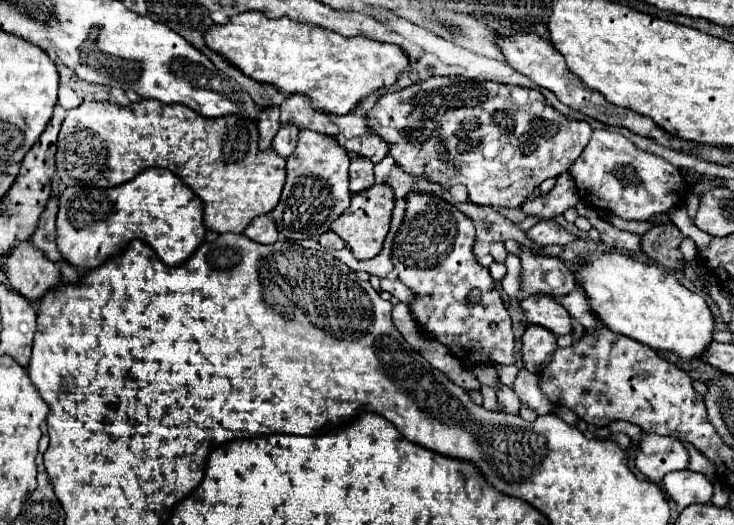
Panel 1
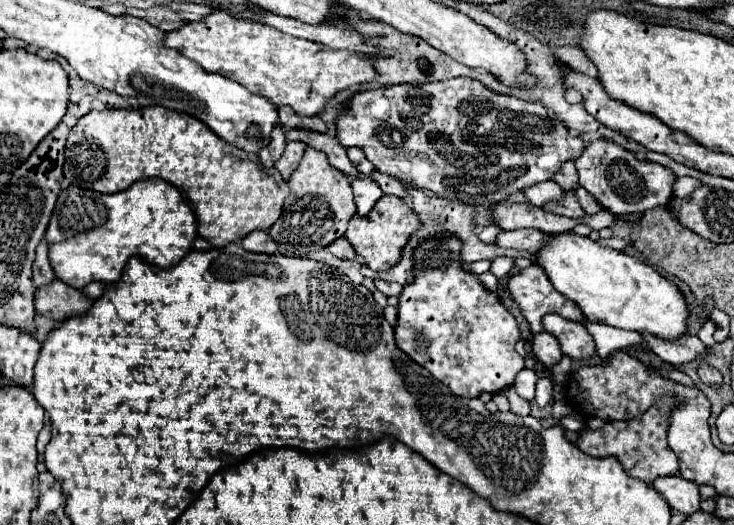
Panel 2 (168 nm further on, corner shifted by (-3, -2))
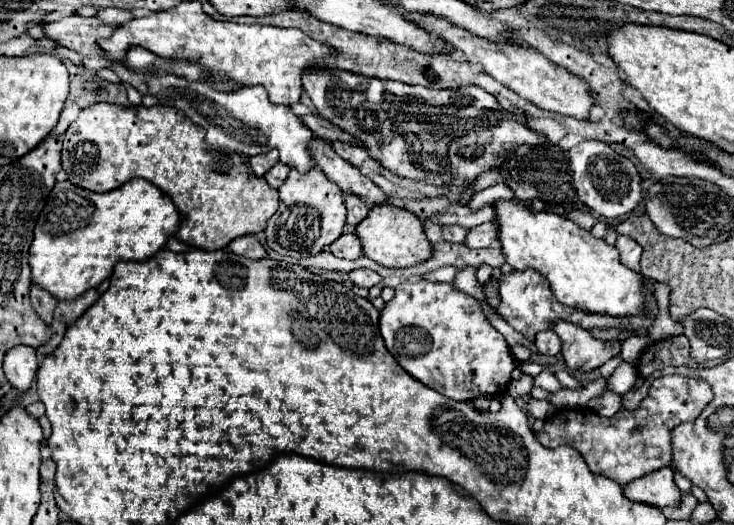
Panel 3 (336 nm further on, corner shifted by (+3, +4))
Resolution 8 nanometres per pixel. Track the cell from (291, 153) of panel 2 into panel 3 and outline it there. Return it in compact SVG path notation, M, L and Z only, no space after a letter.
M277 163L267 175L265 175L265 181L273 187L273 189L279 189L283 185L283 181L287 179L289 175L289 167L285 167L283 163Z

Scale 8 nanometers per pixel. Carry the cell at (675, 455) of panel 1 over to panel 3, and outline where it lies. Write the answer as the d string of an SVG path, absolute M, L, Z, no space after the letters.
M659 377L653 379L649 395L635 411L623 409L607 419L599 417L587 407L559 409L545 419L543 429L535 431L535 437L547 449L555 449L561 445L577 449L593 473L625 485L671 463L671 429L685 421L695 421L697 415L711 403L711 397L711 385L707 385L707 381L699 377Z

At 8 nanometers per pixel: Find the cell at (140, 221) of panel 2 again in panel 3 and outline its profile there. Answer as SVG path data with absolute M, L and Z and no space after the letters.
M131 179L115 191L93 193L81 187L75 187L69 181L55 183L47 205L43 207L35 231L33 243L29 247L29 265L31 265L31 283L47 289L57 301L75 299L87 289L97 287L101 281L111 277L113 267L119 261L145 261L165 247L167 239L177 231L179 211L175 209L171 197L159 191L155 185L143 179Z

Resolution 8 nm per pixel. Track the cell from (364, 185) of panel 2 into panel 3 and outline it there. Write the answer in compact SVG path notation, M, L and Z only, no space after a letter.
M347 195L345 205L347 205L347 229L355 229L355 225L359 225L367 217L369 205L355 195Z

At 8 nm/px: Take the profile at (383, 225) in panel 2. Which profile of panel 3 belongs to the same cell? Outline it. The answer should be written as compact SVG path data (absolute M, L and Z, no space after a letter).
M395 205L371 207L369 215L355 227L355 233L359 233L365 255L383 267L411 267L431 257L431 241L425 237L423 221Z

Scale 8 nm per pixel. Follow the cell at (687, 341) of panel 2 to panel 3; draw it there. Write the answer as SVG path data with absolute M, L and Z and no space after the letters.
M525 269L525 271L513 271L511 275L503 275L499 279L499 295L501 295L501 303L495 309L513 329L517 329L523 337L527 337L529 341L535 339L535 333L539 331L549 331L553 329L555 321L569 321L575 323L583 329L593 329L593 327L619 327L615 317L607 317L607 315L599 315L599 313L583 313L581 309L567 309L567 305L555 301L547 279L535 271L535 269Z

